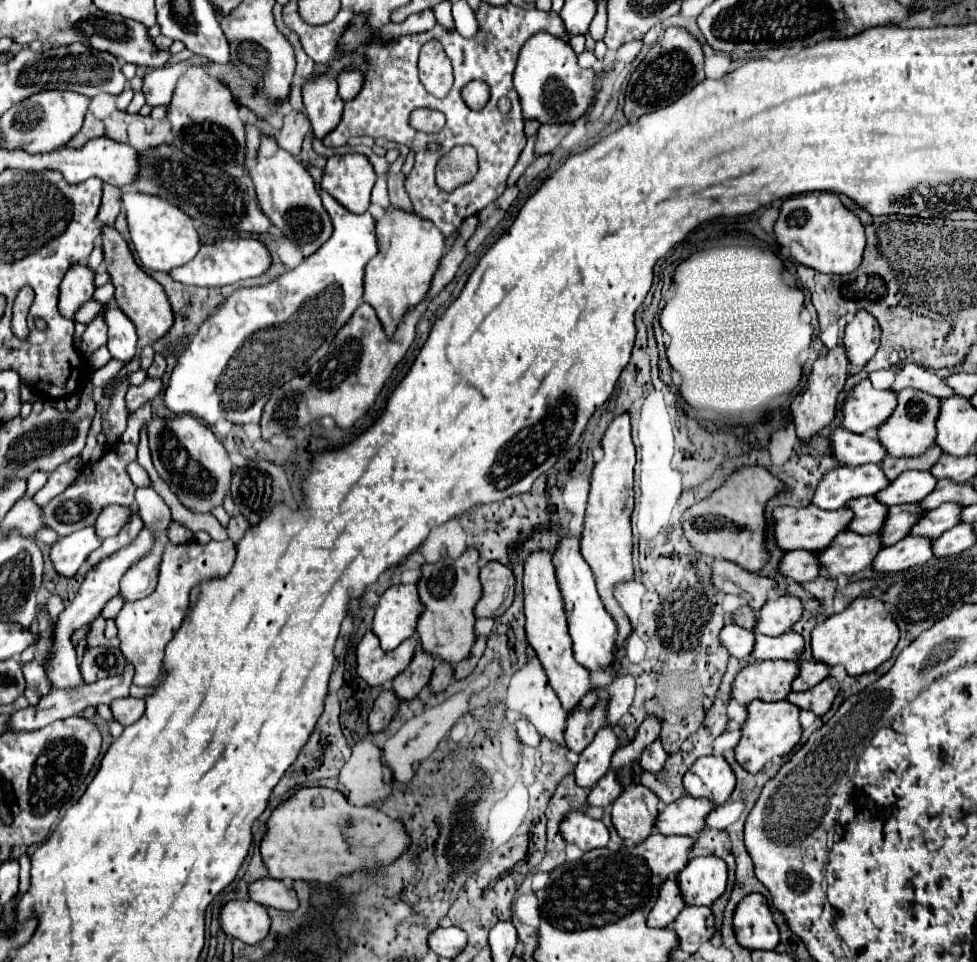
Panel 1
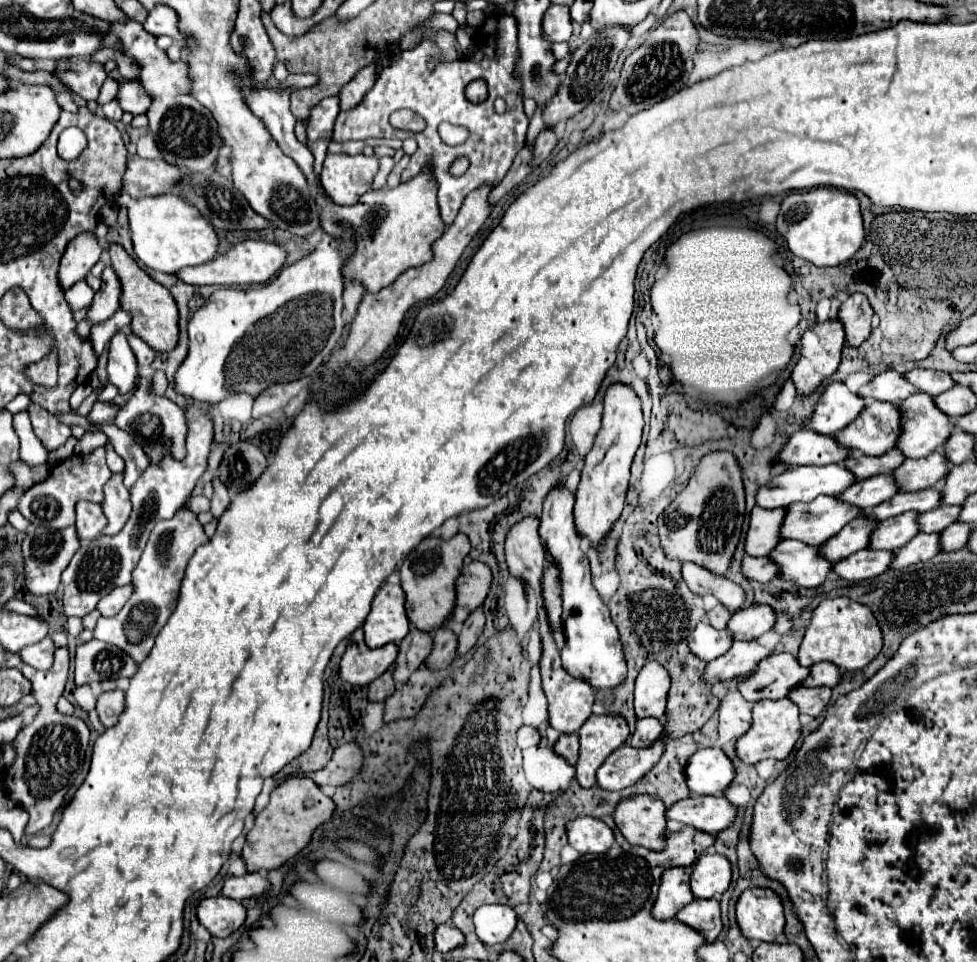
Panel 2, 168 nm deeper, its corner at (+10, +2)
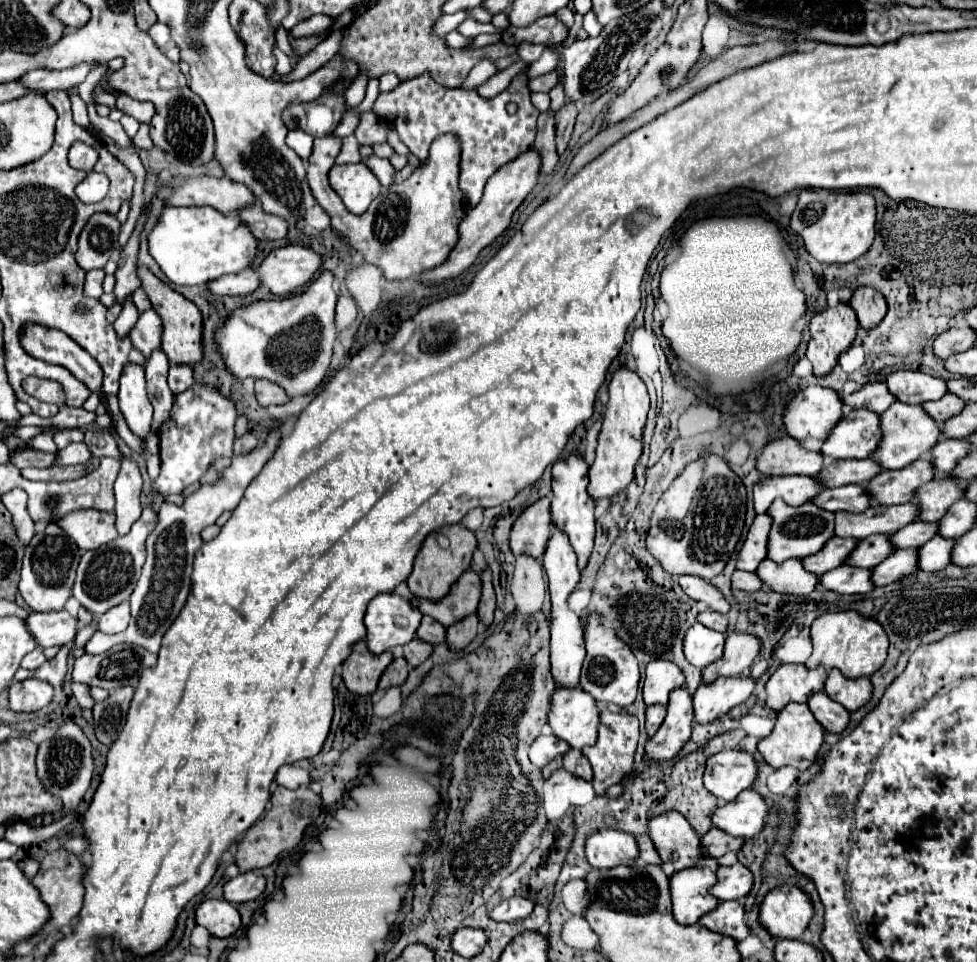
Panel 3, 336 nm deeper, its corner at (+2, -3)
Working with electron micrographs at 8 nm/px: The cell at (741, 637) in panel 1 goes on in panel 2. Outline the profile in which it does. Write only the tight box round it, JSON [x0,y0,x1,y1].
[688,622,732,662]

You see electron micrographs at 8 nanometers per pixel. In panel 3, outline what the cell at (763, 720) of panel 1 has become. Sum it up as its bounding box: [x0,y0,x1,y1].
[758,703,824,769]

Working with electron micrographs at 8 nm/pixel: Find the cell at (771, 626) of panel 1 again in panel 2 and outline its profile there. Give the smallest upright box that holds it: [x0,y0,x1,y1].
[726,606,776,640]

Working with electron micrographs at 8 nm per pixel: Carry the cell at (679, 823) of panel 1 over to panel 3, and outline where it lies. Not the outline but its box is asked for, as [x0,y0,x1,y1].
[712,789,768,837]

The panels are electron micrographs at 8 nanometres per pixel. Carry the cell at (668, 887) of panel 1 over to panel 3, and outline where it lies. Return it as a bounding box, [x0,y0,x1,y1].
[670,867,718,925]

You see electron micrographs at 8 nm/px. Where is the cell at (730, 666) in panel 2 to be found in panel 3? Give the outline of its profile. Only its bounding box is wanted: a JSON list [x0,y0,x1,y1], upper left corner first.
[694,675,756,723]

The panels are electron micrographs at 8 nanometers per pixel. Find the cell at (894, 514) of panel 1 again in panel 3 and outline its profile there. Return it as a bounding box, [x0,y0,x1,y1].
[804,537,858,575]

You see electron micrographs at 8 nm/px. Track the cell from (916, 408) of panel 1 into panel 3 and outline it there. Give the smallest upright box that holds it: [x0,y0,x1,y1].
[820,409,880,459]

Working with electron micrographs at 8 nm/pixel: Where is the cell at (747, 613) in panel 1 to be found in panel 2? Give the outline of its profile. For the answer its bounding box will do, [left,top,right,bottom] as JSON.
[706,604,730,630]

